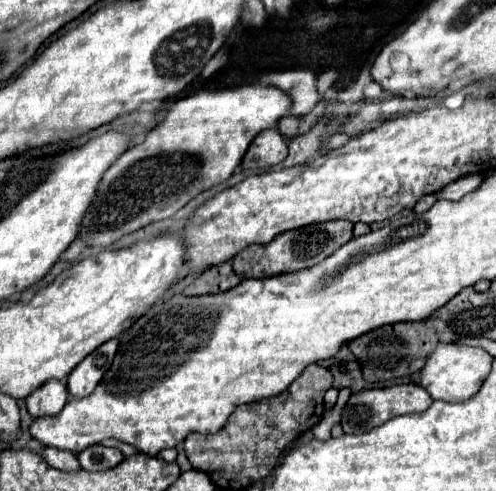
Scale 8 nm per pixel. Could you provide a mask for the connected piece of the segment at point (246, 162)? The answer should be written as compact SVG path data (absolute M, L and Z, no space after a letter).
M270 128L260 132L252 140L248 152L242 158L242 168L246 170L270 168L282 162L286 156L288 156L288 142L276 128Z

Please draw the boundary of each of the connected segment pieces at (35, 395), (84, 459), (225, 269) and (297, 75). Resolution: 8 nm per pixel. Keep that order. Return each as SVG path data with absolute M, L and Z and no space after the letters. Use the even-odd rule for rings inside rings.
M48 380L44 386L34 390L28 398L28 412L32 418L54 416L58 414L68 402L68 390L60 380Z
M90 446L78 454L78 462L84 470L96 472L96 470L108 470L118 466L124 460L122 452L118 448L106 448L106 446Z
M224 262L214 268L202 272L190 286L186 286L186 296L202 296L202 294L220 294L240 284L240 278L234 274L232 264Z
M310 70L268 72L260 76L260 82L276 86L290 96L292 116L304 116L320 102L320 94L316 92L316 76Z

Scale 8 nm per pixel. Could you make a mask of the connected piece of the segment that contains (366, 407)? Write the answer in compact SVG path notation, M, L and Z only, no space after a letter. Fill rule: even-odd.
M398 384L398 386L382 388L382 390L362 390L350 396L342 412L342 428L346 434L364 434L376 426L382 426L394 416L424 412L432 402L434 402L432 396L418 384Z

